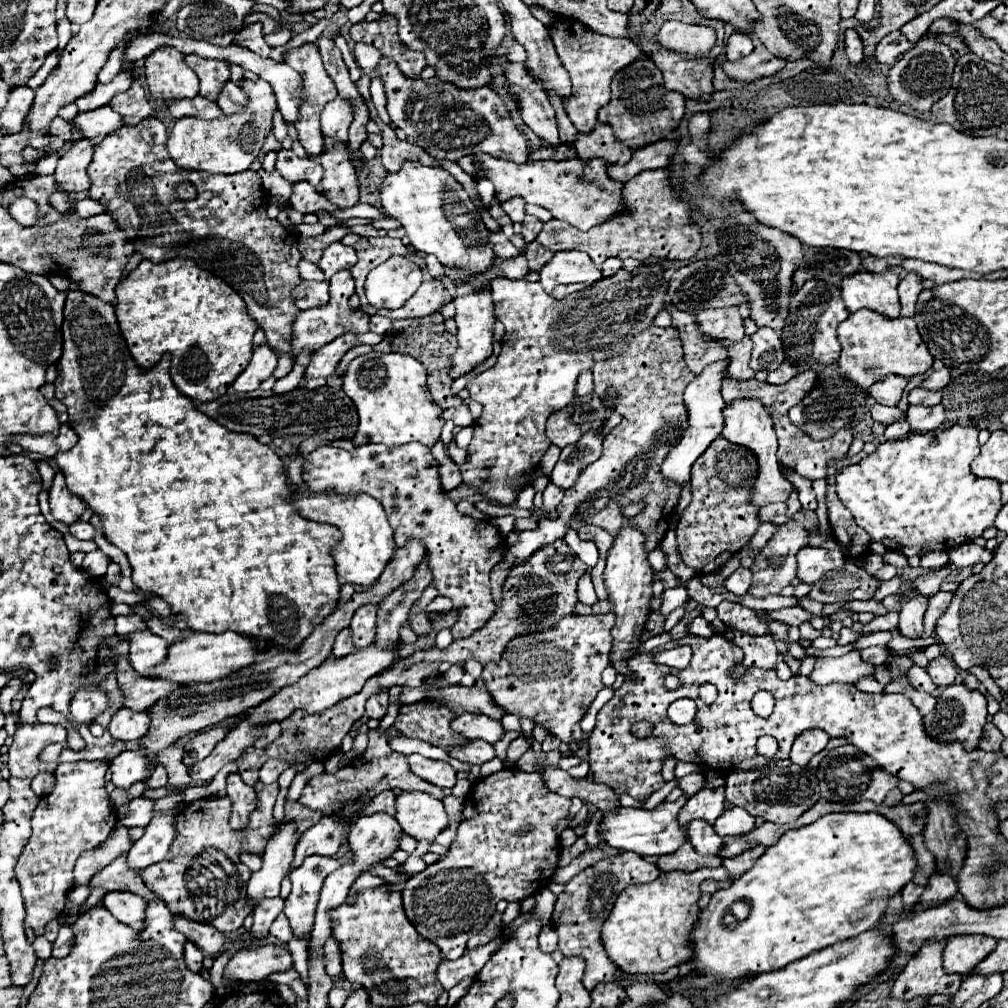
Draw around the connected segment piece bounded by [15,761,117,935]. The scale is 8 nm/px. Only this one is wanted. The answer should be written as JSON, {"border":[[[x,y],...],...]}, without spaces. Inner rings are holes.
{"border":[[[105,761],[61,763],[55,771],[55,789],[41,797],[33,813],[33,835],[15,865],[15,877],[25,899],[25,927],[31,927],[35,935],[43,935],[45,925],[63,913],[67,893],[75,885],[73,867],[77,857],[101,845],[117,825],[117,813],[105,791],[107,769]]]}

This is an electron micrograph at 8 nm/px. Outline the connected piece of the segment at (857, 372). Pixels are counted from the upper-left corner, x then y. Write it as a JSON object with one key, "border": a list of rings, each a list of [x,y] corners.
{"border":[[[909,273],[898,285],[901,303],[901,313],[895,319],[889,319],[885,315],[873,313],[873,311],[857,311],[851,313],[841,325],[839,325],[839,343],[841,343],[841,357],[837,361],[841,375],[851,385],[859,387],[861,391],[869,393],[869,387],[883,377],[895,373],[901,377],[913,377],[927,373],[933,365],[933,357],[927,351],[925,343],[921,341],[921,335],[917,331],[917,323],[913,319],[915,315],[915,303],[921,293],[921,277]]]}

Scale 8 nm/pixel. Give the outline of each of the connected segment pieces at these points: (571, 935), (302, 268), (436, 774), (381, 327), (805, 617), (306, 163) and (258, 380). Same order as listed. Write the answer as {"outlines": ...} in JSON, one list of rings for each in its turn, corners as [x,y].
{"outlines":[[[[625,851],[619,857],[609,857],[609,859],[595,863],[593,867],[587,867],[585,871],[581,871],[579,875],[575,875],[571,881],[565,884],[565,891],[557,897],[551,922],[559,935],[559,951],[565,957],[577,955],[577,957],[585,959],[585,963],[587,963],[587,969],[583,975],[585,989],[593,989],[597,983],[617,981],[621,975],[621,971],[615,969],[615,965],[609,961],[605,947],[601,943],[601,927],[603,927],[603,921],[609,917],[617,895],[621,893],[623,887],[627,887],[631,883],[655,881],[659,877],[659,873],[661,871],[657,869],[657,865],[645,861],[637,853]]],[[[305,259],[299,261],[299,275],[301,275],[301,279],[305,279],[305,281],[323,281],[321,269],[319,269],[315,263],[305,261]]],[[[409,755],[409,765],[417,777],[437,787],[451,789],[455,785],[455,769],[445,761],[433,761],[421,755]]],[[[373,315],[370,317],[369,328],[370,331],[377,334],[387,333],[392,329],[393,321],[389,317],[381,317],[381,315]]],[[[795,605],[795,607],[787,607],[787,609],[777,609],[777,611],[769,611],[769,619],[771,621],[779,621],[785,625],[801,625],[805,621],[809,621],[811,613],[807,613],[803,607]]],[[[287,149],[277,151],[275,169],[289,183],[307,181],[307,183],[317,187],[321,183],[321,177],[323,177],[323,169],[321,169],[321,163],[317,159],[301,159],[293,151],[287,151]]],[[[261,345],[253,351],[253,359],[251,363],[247,365],[247,369],[235,379],[233,383],[233,389],[235,391],[243,391],[243,393],[249,393],[249,391],[255,391],[259,389],[259,385],[273,375],[277,367],[277,353],[269,347],[269,345]]]]}

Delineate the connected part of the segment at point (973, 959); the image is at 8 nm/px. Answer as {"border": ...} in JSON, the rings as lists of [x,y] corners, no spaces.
{"border":[[[973,935],[973,937],[953,937],[943,949],[943,969],[945,973],[957,973],[969,977],[977,963],[981,963],[993,949],[997,939]]]}

